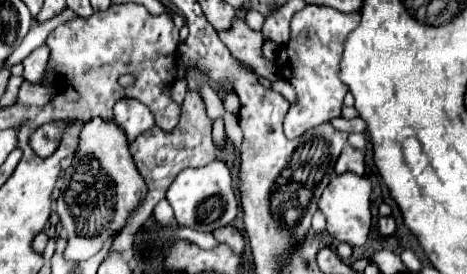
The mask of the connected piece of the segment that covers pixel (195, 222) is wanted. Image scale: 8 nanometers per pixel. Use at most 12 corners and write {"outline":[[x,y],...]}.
{"outline":[[219,159],[189,167],[167,191],[179,225],[207,233],[239,209]]}

